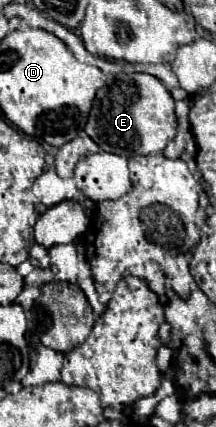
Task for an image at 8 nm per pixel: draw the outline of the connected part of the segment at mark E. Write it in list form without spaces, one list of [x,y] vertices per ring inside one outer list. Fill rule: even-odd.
[[[122,73],[106,79],[106,87],[96,93],[84,131],[100,151],[128,159],[132,155],[160,153],[174,137],[176,127],[178,123],[170,91],[146,73]]]

